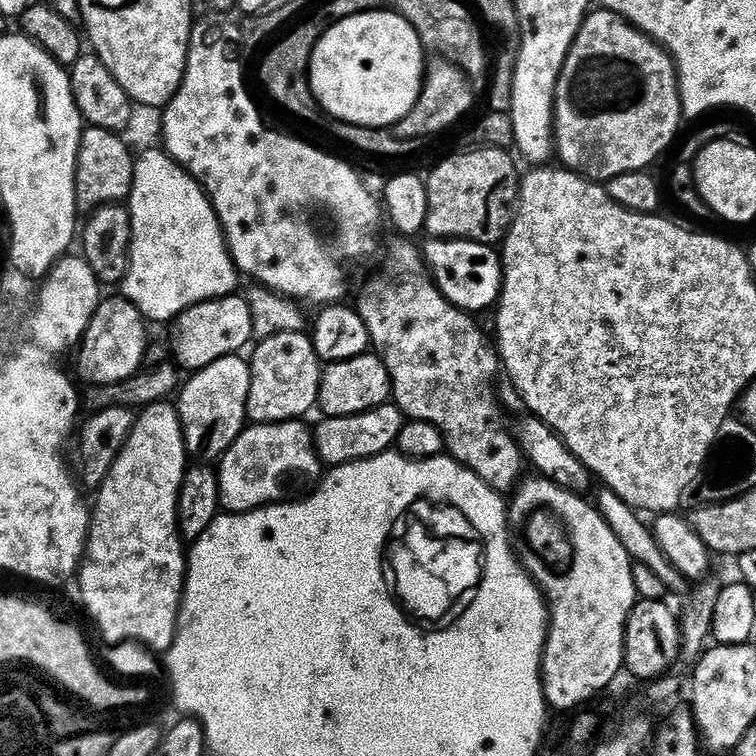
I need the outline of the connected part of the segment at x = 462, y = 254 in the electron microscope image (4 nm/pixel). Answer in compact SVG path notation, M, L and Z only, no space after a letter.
M432 238L427 242L429 244L423 245L422 252L431 275L437 288L455 308L477 314L499 301L500 293L504 290L504 266L501 253L493 245L455 238Z

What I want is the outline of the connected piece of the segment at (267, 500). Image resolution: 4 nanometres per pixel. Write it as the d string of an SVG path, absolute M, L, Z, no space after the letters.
M303 419L282 420L245 427L240 437L223 453L224 461L218 464L218 502L225 513L253 512L255 508L285 499L282 482L298 468L300 460L306 468L306 462L317 456L313 433L308 433L304 423Z

